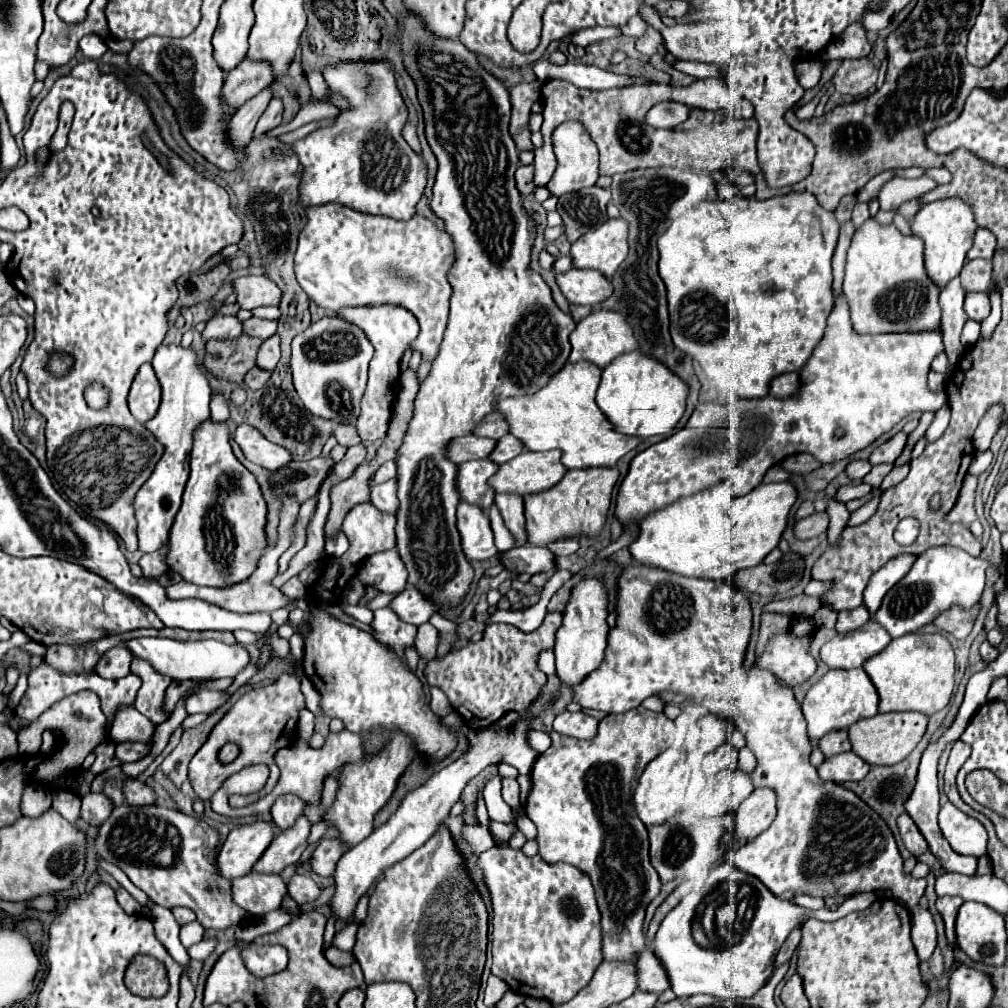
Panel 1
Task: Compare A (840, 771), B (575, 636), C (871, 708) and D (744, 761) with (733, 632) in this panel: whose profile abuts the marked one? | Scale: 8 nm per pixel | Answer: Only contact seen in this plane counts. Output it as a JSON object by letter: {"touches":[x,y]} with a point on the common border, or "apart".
{"A":{"touches":[824,779]},"B":{"touches":[600,663]},"C":{"touches":[806,724]},"D":{"touches":[755,757]}}

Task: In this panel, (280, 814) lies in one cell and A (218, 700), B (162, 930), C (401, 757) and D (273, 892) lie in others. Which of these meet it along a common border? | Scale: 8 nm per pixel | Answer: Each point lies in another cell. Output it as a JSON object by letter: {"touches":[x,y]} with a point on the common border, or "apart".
{"A":"apart","B":"apart","C":{"touches":[288,793]},"D":"apart"}

